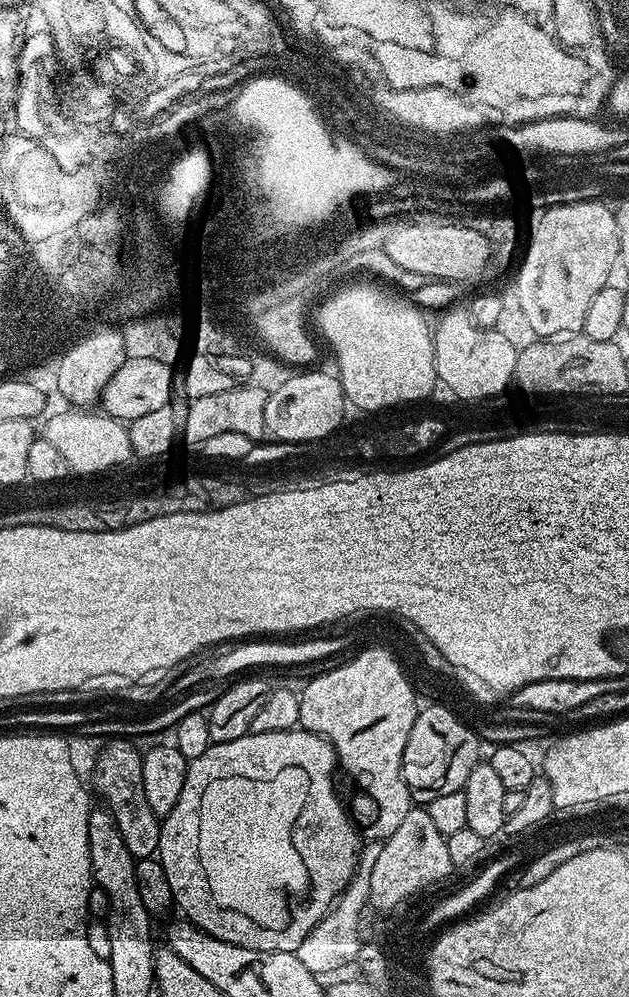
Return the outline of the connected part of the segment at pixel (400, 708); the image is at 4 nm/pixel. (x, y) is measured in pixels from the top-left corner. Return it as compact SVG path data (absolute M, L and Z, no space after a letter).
M368 648L353 660L314 677L299 693L299 727L324 737L336 751L339 767L345 768L376 803L376 821L369 826L367 837L372 842L388 840L414 807L402 774L402 754L414 727L418 703L406 677L395 655L384 648Z

